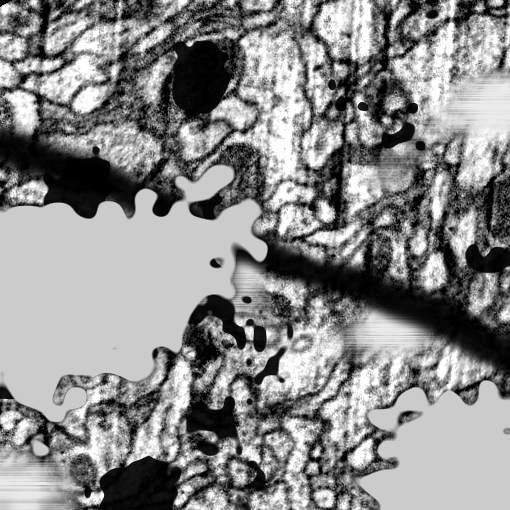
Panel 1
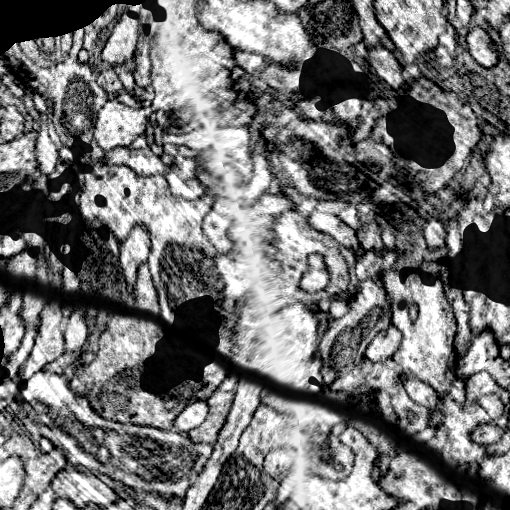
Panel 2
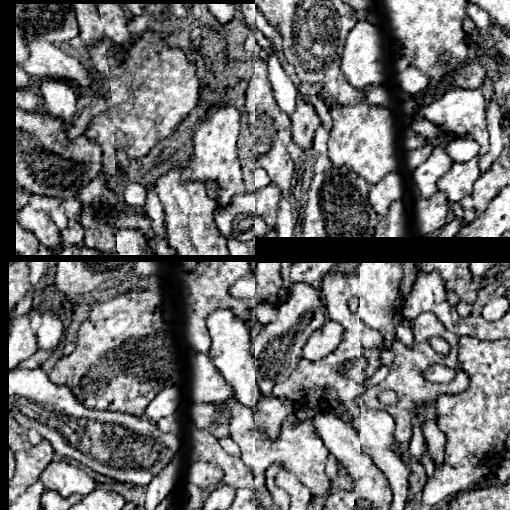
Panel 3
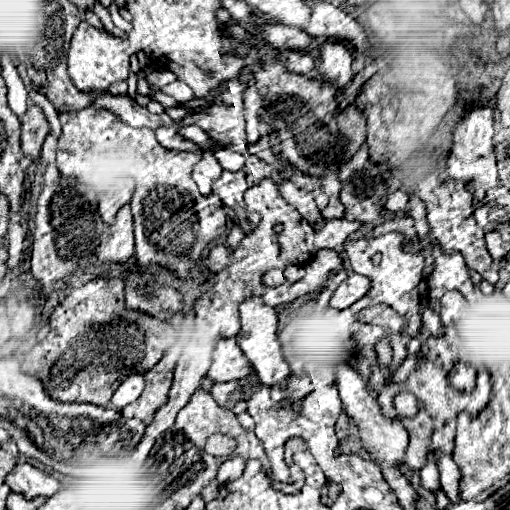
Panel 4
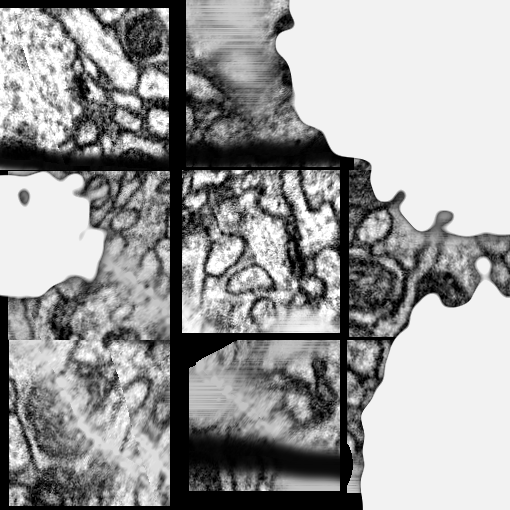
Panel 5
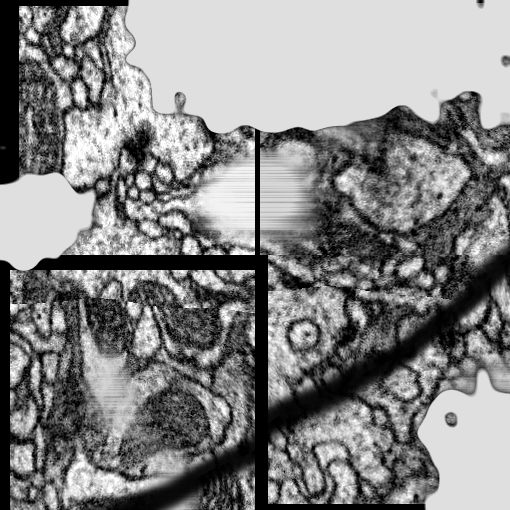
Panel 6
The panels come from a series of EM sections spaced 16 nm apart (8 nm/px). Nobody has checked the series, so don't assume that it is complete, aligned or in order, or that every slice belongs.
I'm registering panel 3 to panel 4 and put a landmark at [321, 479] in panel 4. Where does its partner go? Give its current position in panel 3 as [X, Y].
[306, 497]

